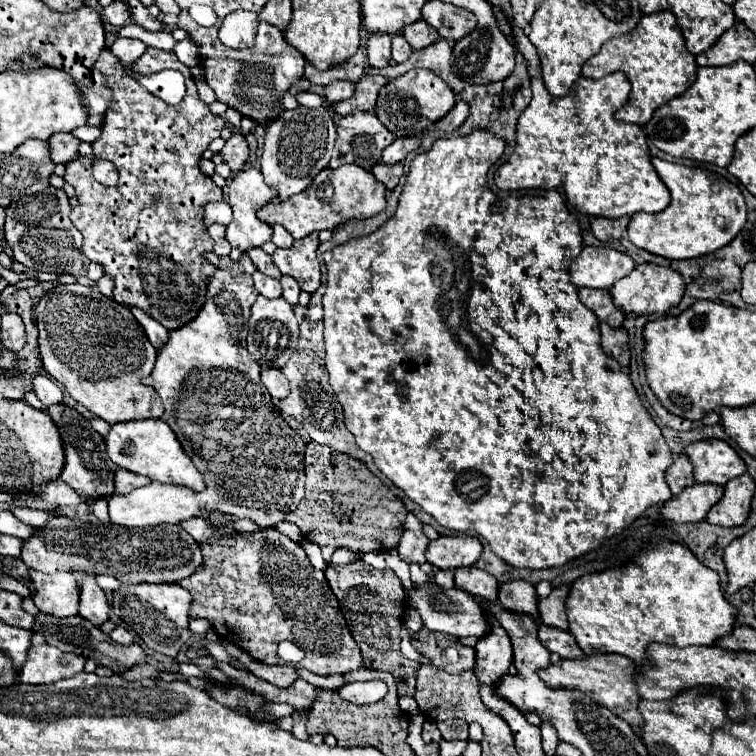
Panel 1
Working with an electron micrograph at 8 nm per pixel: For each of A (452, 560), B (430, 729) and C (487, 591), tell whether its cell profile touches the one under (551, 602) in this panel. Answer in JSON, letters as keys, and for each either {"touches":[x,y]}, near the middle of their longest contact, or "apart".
{"A":"apart","B":"apart","C":"apart"}

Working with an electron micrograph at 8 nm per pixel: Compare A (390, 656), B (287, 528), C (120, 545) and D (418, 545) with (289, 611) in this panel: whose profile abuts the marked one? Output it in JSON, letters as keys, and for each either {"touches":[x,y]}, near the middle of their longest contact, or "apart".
{"A":{"touches":[344,618]},"B":{"touches":[287,535]},"C":{"touches":[195,569]},"D":"apart"}

